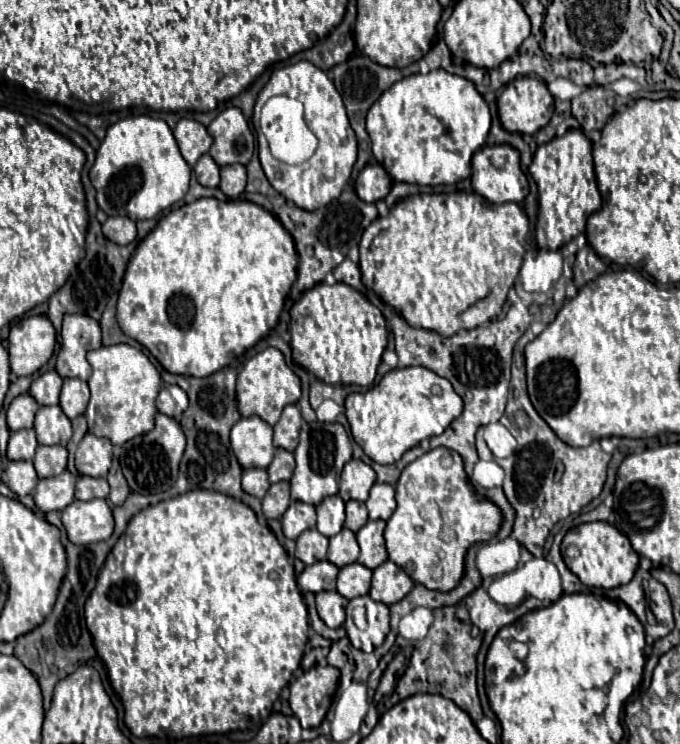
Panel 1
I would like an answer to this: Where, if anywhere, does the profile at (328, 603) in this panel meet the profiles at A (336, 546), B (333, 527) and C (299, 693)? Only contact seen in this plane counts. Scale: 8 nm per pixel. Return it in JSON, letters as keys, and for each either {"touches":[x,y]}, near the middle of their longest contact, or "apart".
{"A":"apart","B":"apart","C":"apart"}

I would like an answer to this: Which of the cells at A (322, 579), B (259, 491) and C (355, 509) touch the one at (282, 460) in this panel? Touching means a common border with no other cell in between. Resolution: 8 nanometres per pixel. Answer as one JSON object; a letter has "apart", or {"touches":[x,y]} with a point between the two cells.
{"A":"apart","B":{"touches":[268,476]},"C":"apart"}

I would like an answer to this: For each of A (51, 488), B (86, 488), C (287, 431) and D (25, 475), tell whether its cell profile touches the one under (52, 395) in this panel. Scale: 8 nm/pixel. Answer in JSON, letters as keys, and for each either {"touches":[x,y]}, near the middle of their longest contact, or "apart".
{"A":"apart","B":"apart","C":"apart","D":"apart"}

